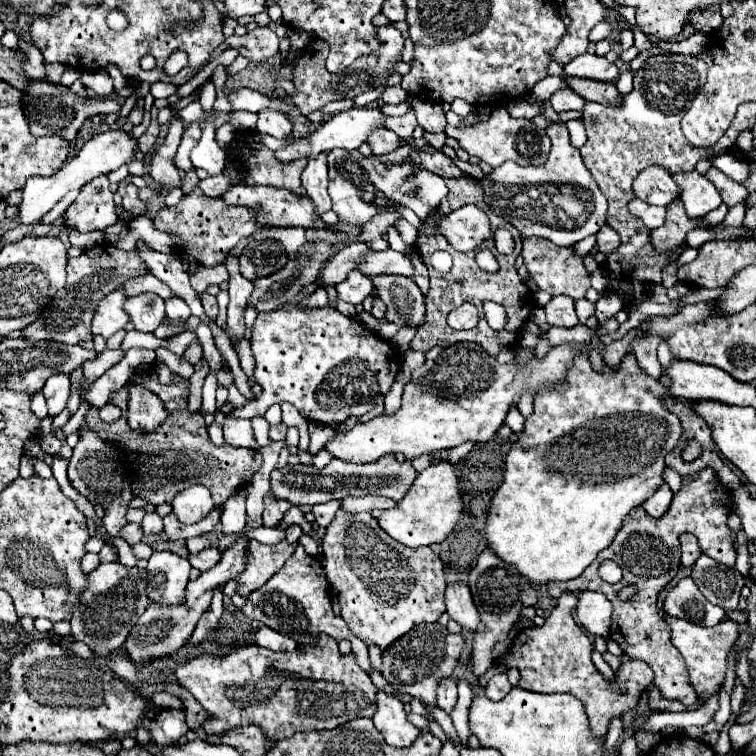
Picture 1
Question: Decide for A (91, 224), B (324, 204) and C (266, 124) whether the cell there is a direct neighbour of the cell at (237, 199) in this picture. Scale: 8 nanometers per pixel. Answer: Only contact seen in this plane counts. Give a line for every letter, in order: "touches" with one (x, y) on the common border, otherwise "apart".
A: apart
B: touches (313, 205)
C: apart

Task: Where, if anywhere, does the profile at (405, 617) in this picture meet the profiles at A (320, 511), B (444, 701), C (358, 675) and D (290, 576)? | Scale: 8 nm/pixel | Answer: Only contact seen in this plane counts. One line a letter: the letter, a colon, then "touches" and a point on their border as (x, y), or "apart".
A: touches (332, 518)
B: apart
C: apart
D: touches (352, 632)

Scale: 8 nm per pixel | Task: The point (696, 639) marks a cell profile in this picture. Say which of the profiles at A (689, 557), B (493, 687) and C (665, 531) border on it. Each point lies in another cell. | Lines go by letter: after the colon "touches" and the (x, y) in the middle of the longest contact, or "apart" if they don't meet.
A: apart
B: apart
C: touches (681, 656)

